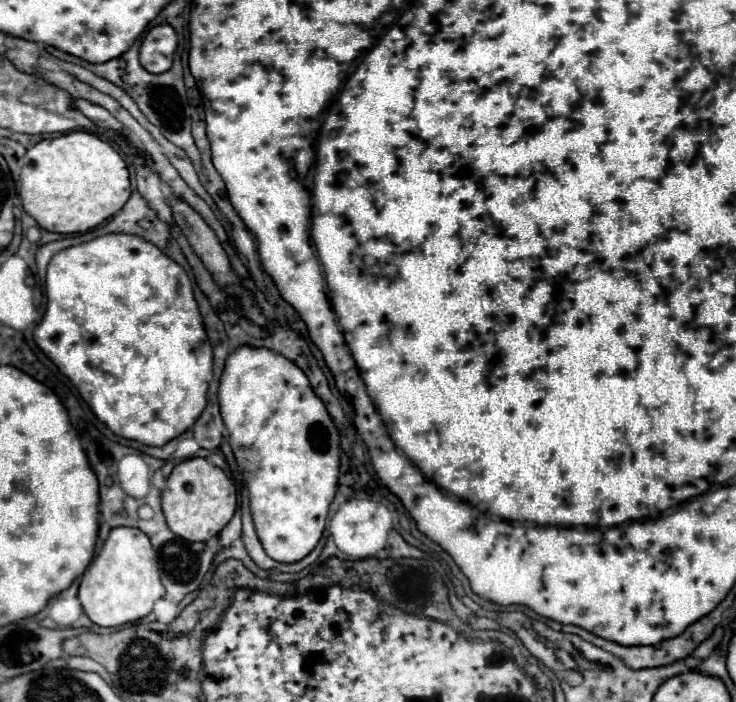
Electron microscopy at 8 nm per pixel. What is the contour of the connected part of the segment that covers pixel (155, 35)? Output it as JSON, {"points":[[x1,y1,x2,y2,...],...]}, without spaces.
{"points":[[168,24,154,26,142,40,140,64,152,74,166,72,172,66,176,46,178,46,178,38,172,26]]}

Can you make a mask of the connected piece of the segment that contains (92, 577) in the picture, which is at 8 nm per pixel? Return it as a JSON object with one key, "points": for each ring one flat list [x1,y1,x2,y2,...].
{"points":[[114,528,102,546,102,552,82,574,78,598,86,616,98,626,122,626,126,622,136,622,148,616,154,602,164,596,161,574,158,552,142,530]]}

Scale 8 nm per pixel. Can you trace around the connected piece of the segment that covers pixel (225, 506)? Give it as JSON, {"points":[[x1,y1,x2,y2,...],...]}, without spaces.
{"points":[[188,458,180,462,166,480,166,488,162,490,162,510,168,528,188,542,208,542,218,536,236,510,234,482,206,458]]}

